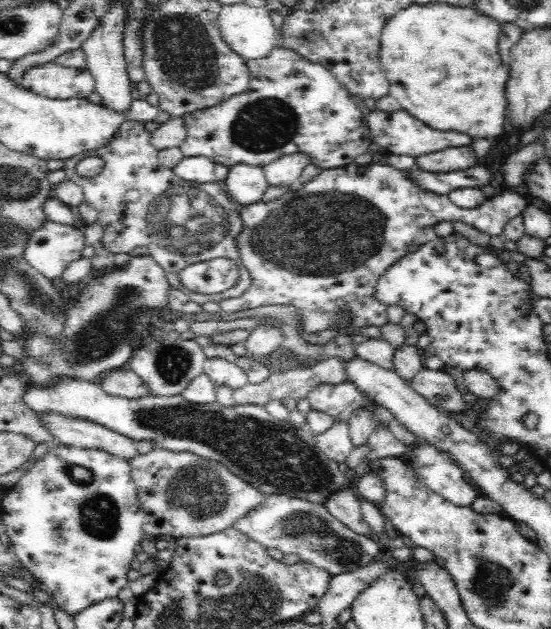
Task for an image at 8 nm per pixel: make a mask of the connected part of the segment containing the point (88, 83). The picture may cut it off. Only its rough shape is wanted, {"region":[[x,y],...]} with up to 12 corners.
{"region":[[53,60],[24,72],[19,84],[44,98],[87,99],[86,68]]}

